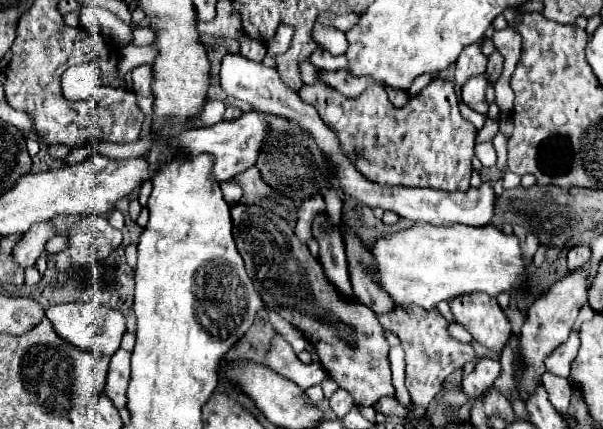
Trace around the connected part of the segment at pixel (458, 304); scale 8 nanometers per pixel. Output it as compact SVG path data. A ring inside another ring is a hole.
M471 293L449 301L449 305L457 323L461 323L475 341L495 353L503 351L513 329L495 299L485 297L485 293Z

